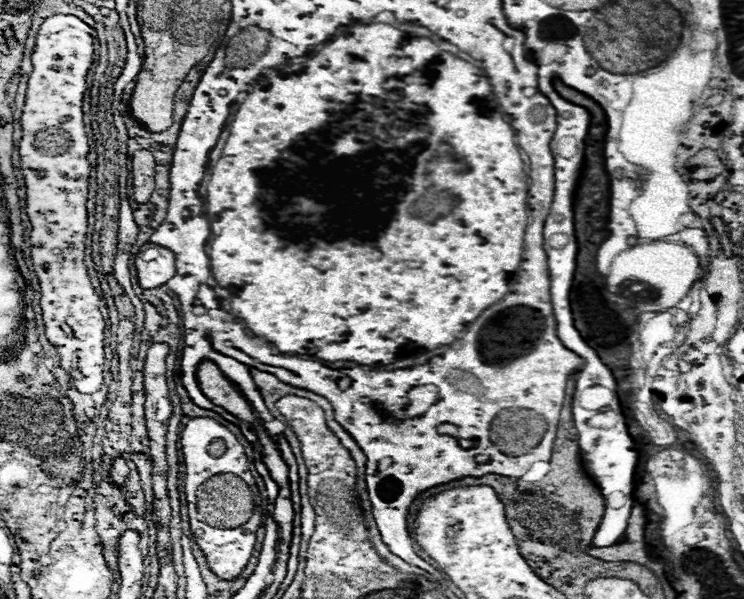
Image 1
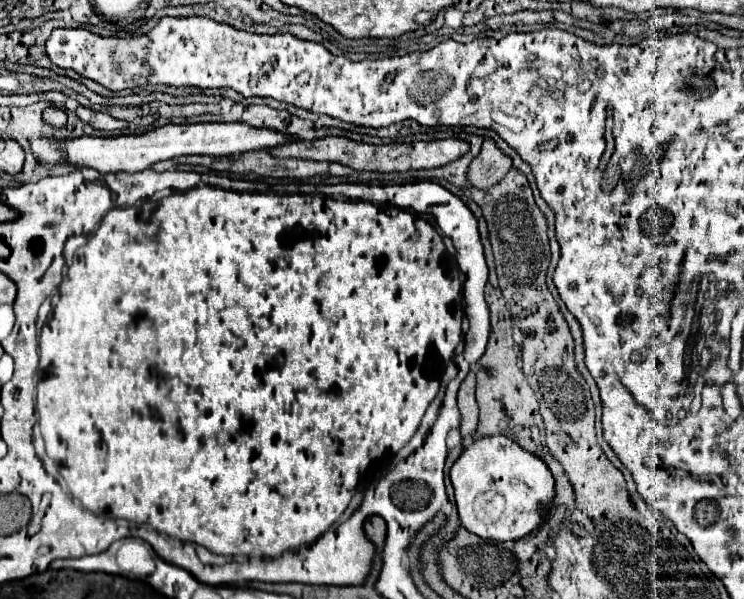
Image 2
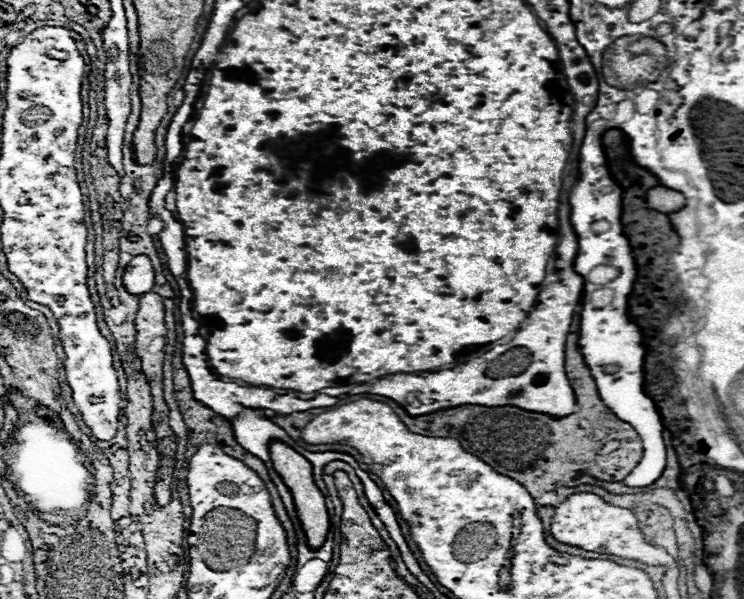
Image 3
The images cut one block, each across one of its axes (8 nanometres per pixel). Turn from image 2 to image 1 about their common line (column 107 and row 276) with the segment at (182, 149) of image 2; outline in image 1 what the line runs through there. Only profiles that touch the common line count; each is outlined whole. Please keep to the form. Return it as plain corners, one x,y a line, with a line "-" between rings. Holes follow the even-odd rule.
148,242
136,254
136,272
142,288
158,288
176,274
176,256
172,250

